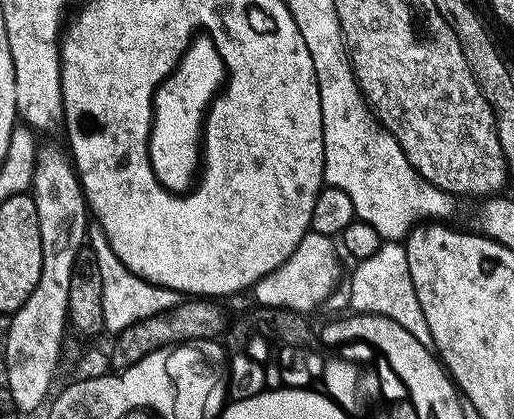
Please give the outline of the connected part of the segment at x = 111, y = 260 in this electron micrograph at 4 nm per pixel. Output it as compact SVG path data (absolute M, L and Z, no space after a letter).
M99 226L94 227L87 237L88 247L97 260L99 274L103 278L103 318L105 332L119 334L135 322L143 322L147 318L155 318L172 308L178 308L183 303L182 293L173 292L170 288L160 288L158 284L147 282L142 276L136 276L115 254L111 242L106 238L105 231Z

